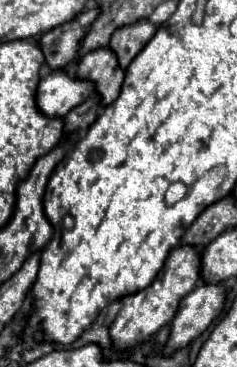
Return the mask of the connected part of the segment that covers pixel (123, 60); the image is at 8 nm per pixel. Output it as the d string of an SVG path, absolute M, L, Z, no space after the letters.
M147 20L137 22L133 26L121 28L113 34L109 48L115 52L119 66L125 70L129 66L129 62L143 50L143 46L149 42L149 38L155 34L155 26L149 24Z

